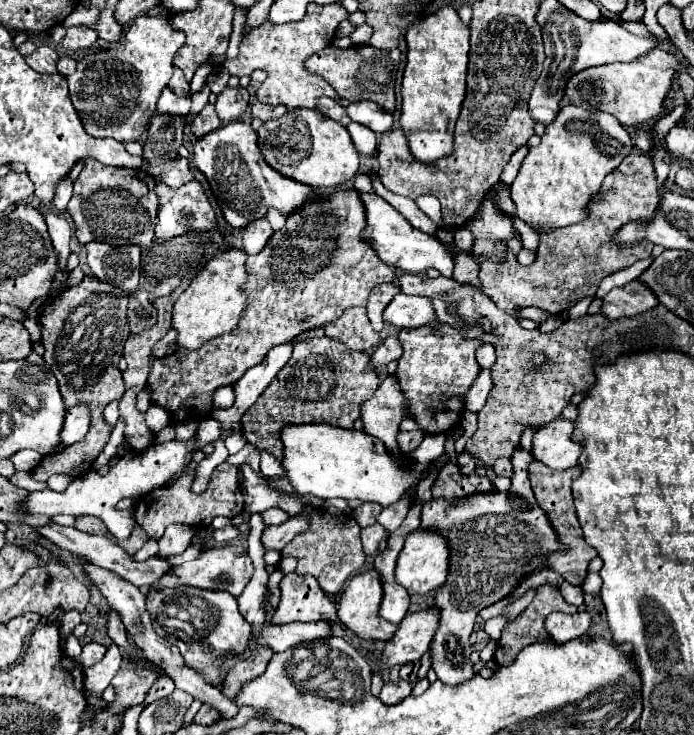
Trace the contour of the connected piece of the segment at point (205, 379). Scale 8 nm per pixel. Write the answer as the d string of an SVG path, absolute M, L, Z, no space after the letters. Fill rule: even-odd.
M356 188L336 190L332 194L326 194L324 202L308 202L308 206L300 206L296 214L288 214L284 228L274 232L264 250L256 256L248 256L246 260L248 286L244 286L244 290L248 294L248 306L238 326L228 334L206 342L204 346L200 346L200 350L180 350L180 354L172 352L154 360L148 376L152 400L170 410L172 424L200 422L208 418L212 412L210 408L214 390L220 386L236 384L248 368L264 360L272 346L292 342L302 332L334 322L350 306L366 306L368 294L376 284L394 282L396 268L386 266L386 262L380 262L380 258L376 258L372 242L364 242L364 226L364 202L360 202L360 192Z

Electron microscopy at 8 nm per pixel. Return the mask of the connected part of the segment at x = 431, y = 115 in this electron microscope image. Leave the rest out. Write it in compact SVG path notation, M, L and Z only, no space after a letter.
M442 6L438 12L428 14L414 22L406 32L408 56L406 70L402 78L402 114L400 128L408 140L410 152L420 162L440 160L454 150L454 124L460 114L460 104L466 94L466 70L468 70L468 50L470 50L470 28L462 24L458 12L452 6Z

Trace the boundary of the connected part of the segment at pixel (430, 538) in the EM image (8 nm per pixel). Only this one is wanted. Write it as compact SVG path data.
M418 528L406 536L404 548L402 548L402 552L398 556L398 564L396 564L396 580L410 594L428 594L432 590L438 590L446 582L448 562L450 562L448 540L440 532Z

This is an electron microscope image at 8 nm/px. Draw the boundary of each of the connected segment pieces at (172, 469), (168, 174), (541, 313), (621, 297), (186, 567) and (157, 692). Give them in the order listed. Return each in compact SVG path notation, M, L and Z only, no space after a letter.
M196 436L186 440L186 442L184 440L170 440L170 442L154 444L144 452L122 456L118 460L118 464L112 466L106 476L100 476L98 472L90 470L88 474L72 480L64 492L54 492L50 488L46 488L46 490L28 494L28 498L22 502L22 510L26 514L46 514L46 516L56 516L56 514L96 516L108 526L108 532L118 542L126 542L135 525L134 512L114 510L114 506L124 498L140 498L144 494L150 494L156 488L162 488L174 474L184 472L188 468L188 456L192 458L196 450L198 450Z
M186 158L178 160L178 162L164 162L158 168L146 168L152 176L162 176L164 184L168 184L170 188L182 186L184 182L194 180L194 174L190 170L190 162Z
M526 307L522 309L520 316L517 317L517 320L519 318L528 318L535 321L539 325L546 321L550 316L551 314L542 309L536 307Z
M632 280L630 284L622 288L614 288L604 296L602 304L602 314L608 316L610 320L618 320L624 316L636 316L642 314L658 304L658 298L644 286L644 282Z
M228 544L228 546L220 546L220 548L208 548L200 554L198 560L174 566L168 576L164 576L158 584L154 584L154 588L164 588L164 586L174 588L178 584L186 584L186 586L198 586L198 588L208 588L208 590L226 590L234 596L240 596L244 586L252 578L252 572L254 572L254 568L252 568L248 552L240 546Z
M161 675L158 680L150 688L144 702L143 706L146 707L148 704L159 700L160 698L167 697L175 689L175 684L173 680L167 675Z

